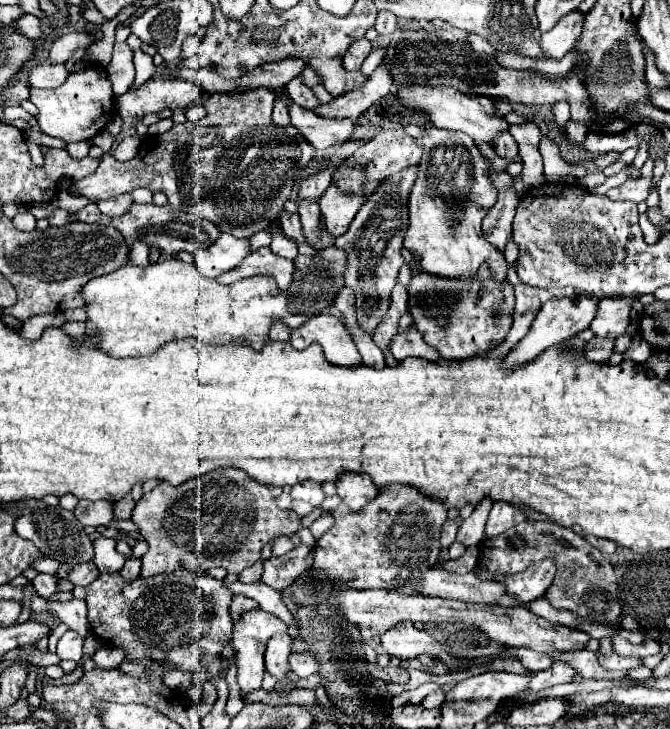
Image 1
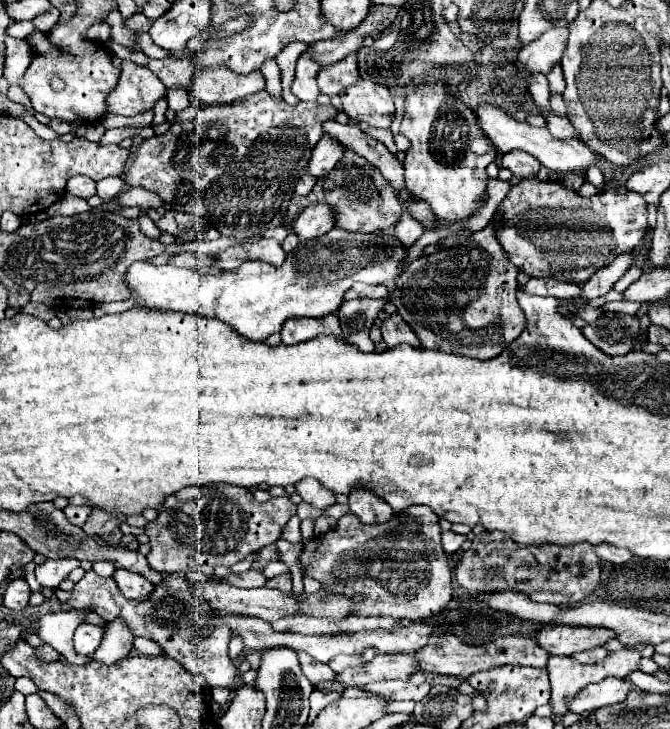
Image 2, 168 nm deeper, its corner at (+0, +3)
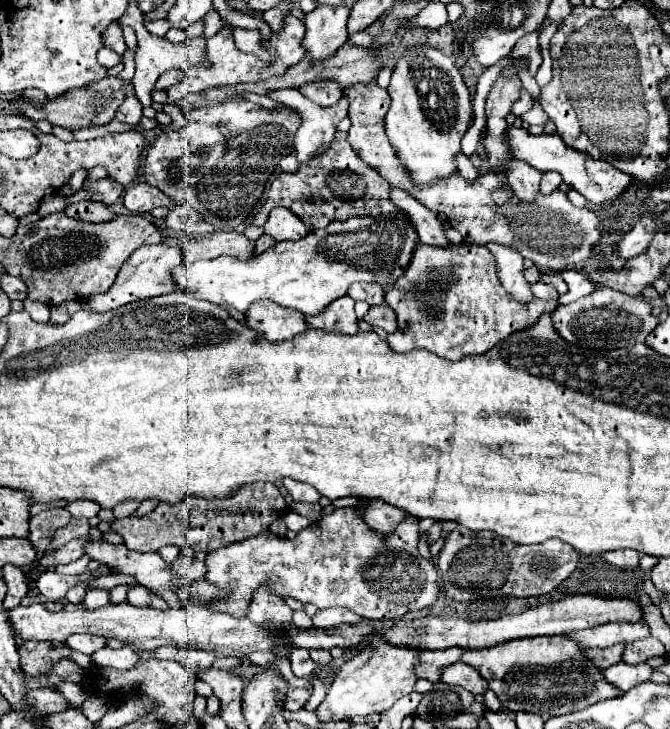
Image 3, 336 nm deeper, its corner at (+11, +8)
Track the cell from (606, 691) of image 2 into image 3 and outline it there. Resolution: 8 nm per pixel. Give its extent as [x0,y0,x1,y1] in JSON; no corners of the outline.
[604,663,652,693]

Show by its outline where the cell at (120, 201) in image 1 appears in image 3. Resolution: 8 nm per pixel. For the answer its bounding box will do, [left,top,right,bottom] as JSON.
[124,183,176,213]

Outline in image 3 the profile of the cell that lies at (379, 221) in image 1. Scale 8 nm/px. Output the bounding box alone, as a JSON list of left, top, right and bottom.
[308,295,358,335]

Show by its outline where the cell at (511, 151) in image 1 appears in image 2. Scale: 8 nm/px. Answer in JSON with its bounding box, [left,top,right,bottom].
[501,150,541,178]

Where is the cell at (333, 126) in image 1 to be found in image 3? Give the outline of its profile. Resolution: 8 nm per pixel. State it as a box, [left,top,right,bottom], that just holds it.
[390,185,450,247]

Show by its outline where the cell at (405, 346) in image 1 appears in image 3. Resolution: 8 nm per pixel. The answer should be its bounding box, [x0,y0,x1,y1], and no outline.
[364,305,396,333]

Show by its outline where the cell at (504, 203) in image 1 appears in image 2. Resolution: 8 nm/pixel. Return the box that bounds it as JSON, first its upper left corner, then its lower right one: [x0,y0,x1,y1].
[391,224,525,360]

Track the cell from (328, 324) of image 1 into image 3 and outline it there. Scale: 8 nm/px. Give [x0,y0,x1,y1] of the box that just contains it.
[246,301,308,341]

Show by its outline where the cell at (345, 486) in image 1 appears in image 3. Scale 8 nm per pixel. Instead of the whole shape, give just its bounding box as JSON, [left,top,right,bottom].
[358,501,406,535]

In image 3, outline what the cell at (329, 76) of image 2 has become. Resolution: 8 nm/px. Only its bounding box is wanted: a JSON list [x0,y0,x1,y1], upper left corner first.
[300,81,342,107]

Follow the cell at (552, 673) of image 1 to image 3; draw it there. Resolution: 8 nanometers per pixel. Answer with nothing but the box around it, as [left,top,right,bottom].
[582,645,624,669]

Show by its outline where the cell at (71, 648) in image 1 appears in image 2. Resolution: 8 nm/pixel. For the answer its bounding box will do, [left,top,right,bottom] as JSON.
[73,622,105,654]

